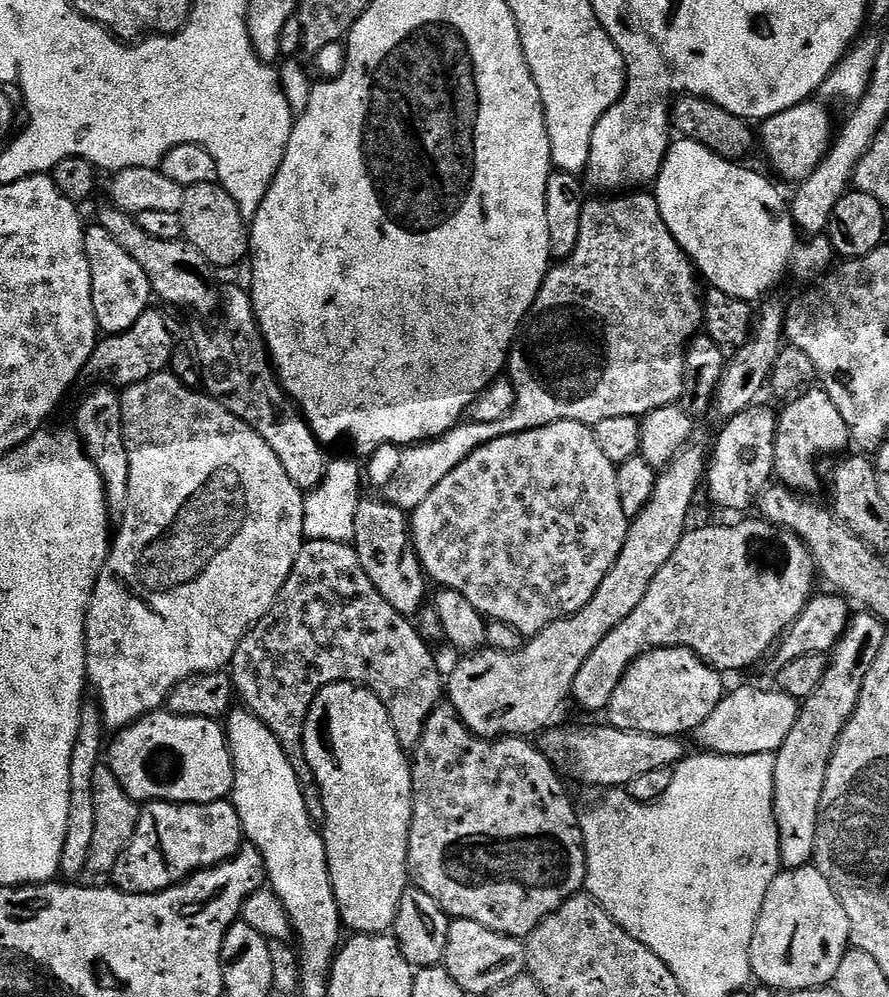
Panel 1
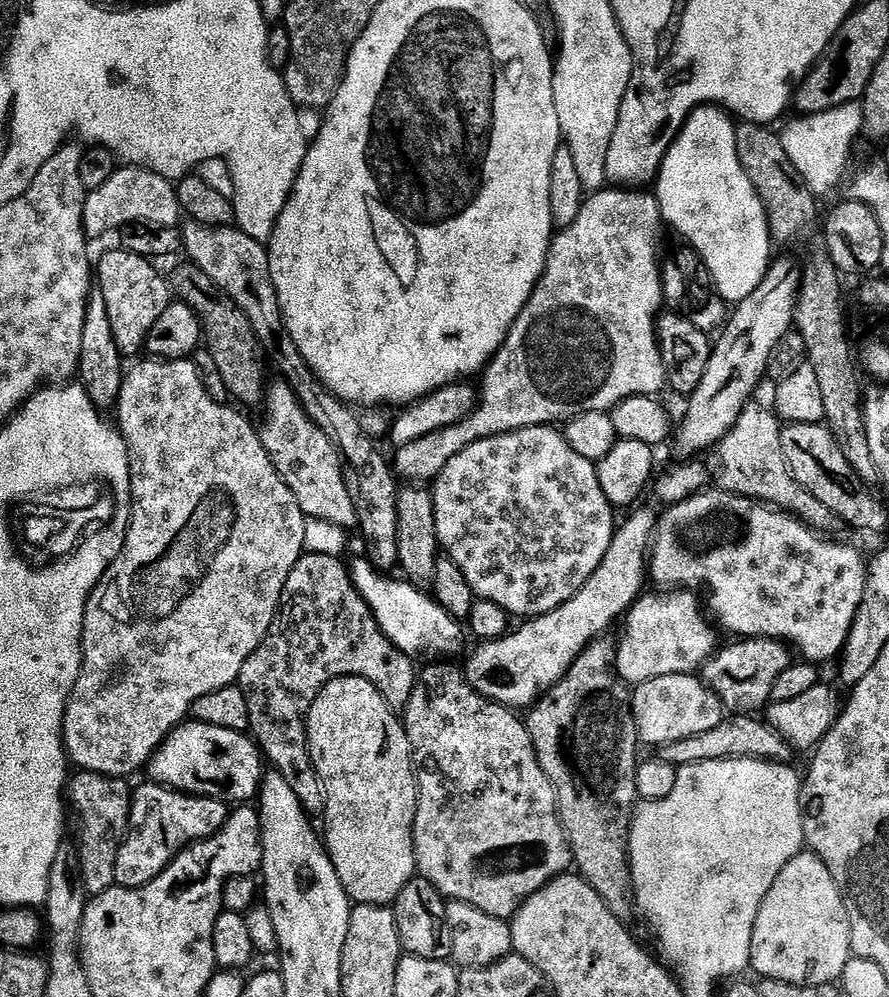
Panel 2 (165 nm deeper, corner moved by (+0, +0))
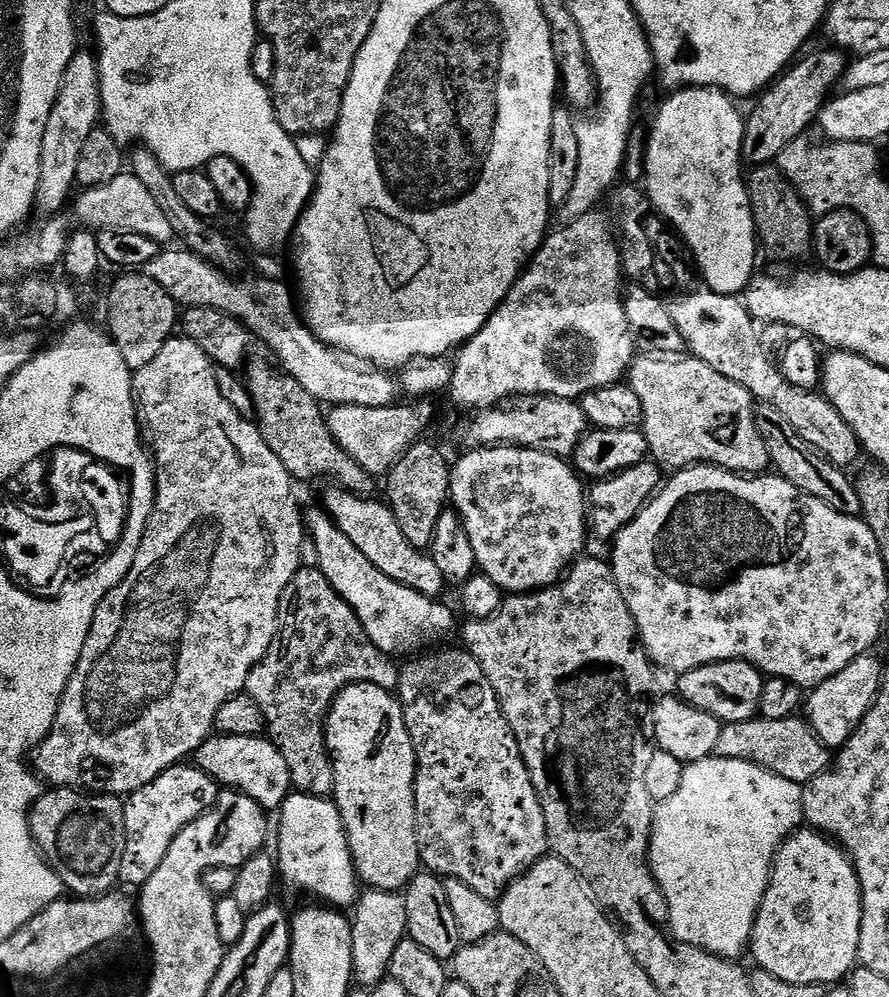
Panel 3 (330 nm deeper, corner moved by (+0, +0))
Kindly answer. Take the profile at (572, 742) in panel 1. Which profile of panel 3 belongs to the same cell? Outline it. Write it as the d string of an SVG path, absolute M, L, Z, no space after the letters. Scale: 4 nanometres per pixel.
M757 718L737 724L725 724L718 734L715 755L731 760L745 760L801 786L830 767L830 749L800 718L791 720Z

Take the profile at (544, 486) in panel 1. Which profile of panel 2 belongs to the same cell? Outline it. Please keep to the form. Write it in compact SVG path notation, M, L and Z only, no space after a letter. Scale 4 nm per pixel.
M552 426L520 428L517 432L503 432L501 436L475 440L470 446L466 446L466 450L462 450L457 456L450 458L450 462L446 462L430 493L434 506L434 522L437 524L437 542L443 555L452 560L458 566L458 570L462 570L462 574L466 574L466 582L470 582L473 597L498 602L498 606L502 606L502 610L506 610L512 618L545 616L558 610L558 606L570 602L570 598L574 598L574 594L578 594L584 588L590 574L598 570L602 558L606 558L606 550L610 550L612 535L618 527L617 513L606 494L602 494L602 486L598 486L596 464L582 458L582 454L577 454L574 446L570 446L570 442L564 437L563 431Z

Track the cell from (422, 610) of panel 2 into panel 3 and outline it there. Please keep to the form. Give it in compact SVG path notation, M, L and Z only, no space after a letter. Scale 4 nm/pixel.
M317 508L305 515L305 525L318 552L317 568L334 586L335 590L356 612L367 636L380 652L387 656L406 654L412 656L428 644L446 637L454 628L451 610L439 599L394 582L380 570L356 546L346 534L342 534L323 509Z

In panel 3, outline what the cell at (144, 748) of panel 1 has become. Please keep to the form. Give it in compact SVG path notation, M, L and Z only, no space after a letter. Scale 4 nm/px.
M213 734L204 741L200 749L194 753L195 767L200 768L211 780L228 790L235 790L254 798L258 806L266 810L279 809L284 800L293 791L290 770L286 770L286 760L282 754L272 745L271 740L264 736L222 736Z

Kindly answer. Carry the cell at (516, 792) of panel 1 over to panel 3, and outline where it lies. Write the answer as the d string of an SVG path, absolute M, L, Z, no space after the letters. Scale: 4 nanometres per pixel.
M467 650L459 651L436 652L433 656L424 654L419 658L409 659L407 661L409 664L400 668L398 699L404 707L404 721L416 751L416 837L418 838L420 862L427 871L441 878L458 878L458 882L466 882L466 886L470 886L470 890L482 894L482 898L496 902L517 876L521 876L533 864L549 855L546 818L542 814L542 802L538 798L536 787L528 773L528 767L522 758L518 742L510 730L508 720L502 714L498 698L486 678L482 666L478 666L478 662Z

